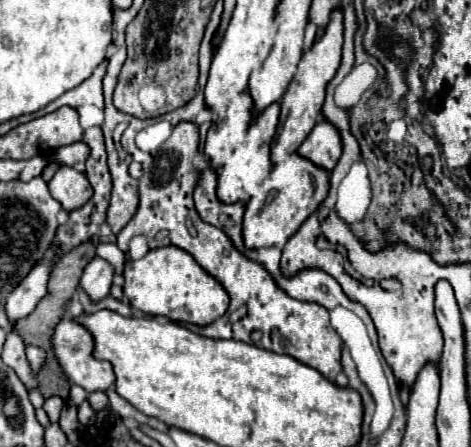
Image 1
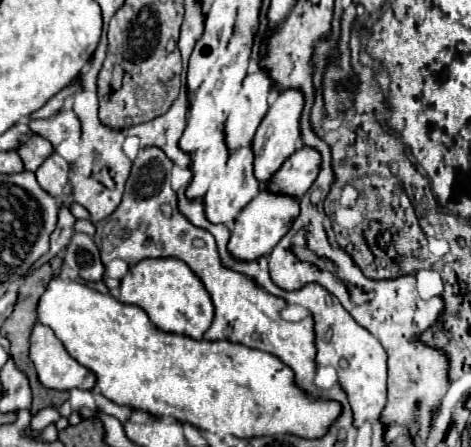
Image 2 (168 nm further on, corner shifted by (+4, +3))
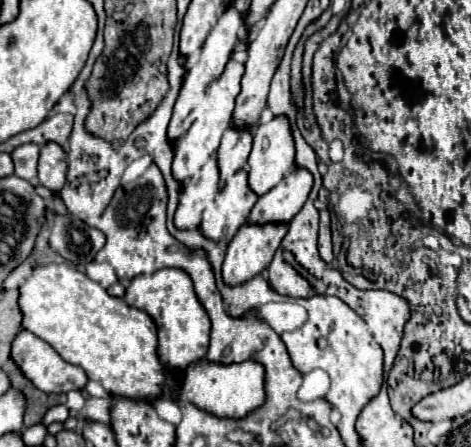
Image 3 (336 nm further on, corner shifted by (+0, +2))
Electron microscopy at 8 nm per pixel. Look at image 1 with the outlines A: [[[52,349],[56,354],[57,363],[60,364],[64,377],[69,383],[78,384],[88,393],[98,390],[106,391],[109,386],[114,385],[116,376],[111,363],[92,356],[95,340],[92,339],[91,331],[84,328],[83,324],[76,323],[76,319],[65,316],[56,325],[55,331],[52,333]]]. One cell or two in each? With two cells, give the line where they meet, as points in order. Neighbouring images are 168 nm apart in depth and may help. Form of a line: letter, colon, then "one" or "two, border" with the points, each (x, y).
A: one

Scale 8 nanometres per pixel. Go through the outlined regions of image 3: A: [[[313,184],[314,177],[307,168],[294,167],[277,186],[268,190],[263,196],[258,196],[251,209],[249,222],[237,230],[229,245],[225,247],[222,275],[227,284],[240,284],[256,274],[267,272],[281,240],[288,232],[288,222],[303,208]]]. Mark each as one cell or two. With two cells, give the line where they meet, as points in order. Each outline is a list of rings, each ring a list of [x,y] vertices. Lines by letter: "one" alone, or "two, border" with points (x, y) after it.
A: two, border (249, 222), (284, 221), (287, 223)

